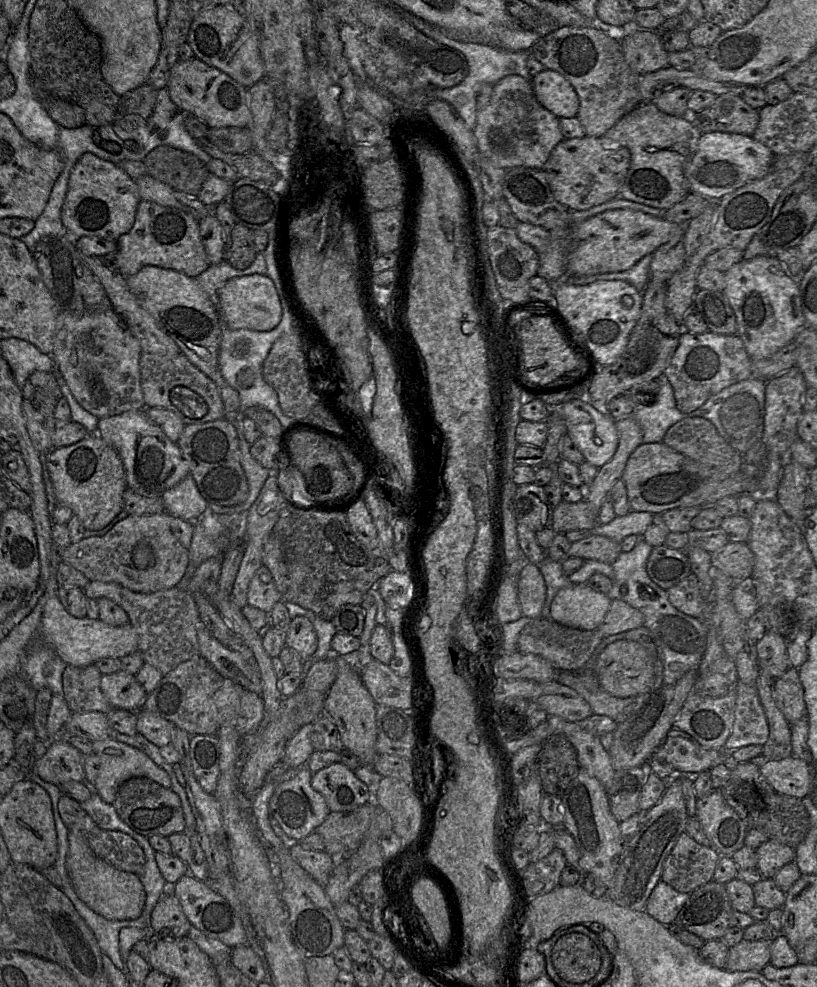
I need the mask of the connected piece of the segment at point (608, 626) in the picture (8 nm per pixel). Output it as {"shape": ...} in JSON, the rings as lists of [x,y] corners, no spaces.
{"shape":[[[614,599],[598,630],[603,637],[625,632],[643,626],[644,616],[626,602]]]}

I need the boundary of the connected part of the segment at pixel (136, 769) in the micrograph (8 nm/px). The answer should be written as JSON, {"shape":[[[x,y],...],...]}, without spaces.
{"shape":[[[113,738],[93,741],[93,751],[100,759],[100,768],[94,781],[98,795],[109,804],[116,798],[118,788],[132,777],[147,777],[165,788],[170,788],[169,775],[157,766],[144,752]]]}

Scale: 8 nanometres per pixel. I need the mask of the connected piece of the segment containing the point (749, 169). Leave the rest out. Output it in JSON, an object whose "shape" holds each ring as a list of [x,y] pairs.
{"shape":[[[711,132],[701,135],[698,147],[685,168],[691,193],[717,202],[746,183],[764,177],[775,159],[773,152],[752,136]]]}

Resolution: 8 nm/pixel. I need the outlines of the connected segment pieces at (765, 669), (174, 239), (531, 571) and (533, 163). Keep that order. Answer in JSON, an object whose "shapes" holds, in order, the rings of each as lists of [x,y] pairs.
{"shapes":[[[[766,631],[764,636],[755,645],[761,674],[775,680],[791,667],[785,640],[780,634]]],[[[146,200],[139,202],[131,230],[121,235],[116,243],[118,272],[124,277],[134,275],[142,267],[150,265],[195,278],[210,265],[200,238],[199,221],[179,209]]],[[[525,564],[519,574],[517,589],[522,615],[531,619],[542,617],[546,585],[537,565]]],[[[508,75],[493,85],[488,105],[477,113],[473,130],[481,157],[487,157],[502,168],[544,168],[551,151],[564,140],[559,118],[537,101],[531,79]]]]}

